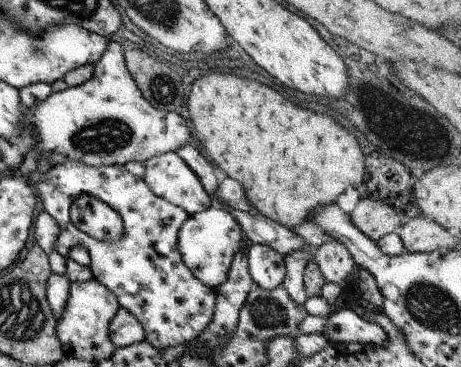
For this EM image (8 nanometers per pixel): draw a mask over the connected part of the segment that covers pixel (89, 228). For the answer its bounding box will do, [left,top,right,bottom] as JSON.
[69,195,122,241]

